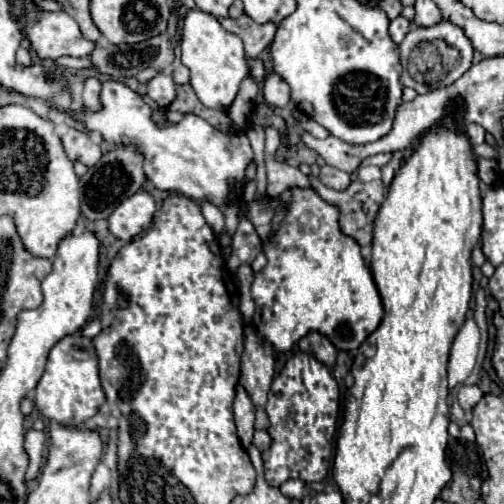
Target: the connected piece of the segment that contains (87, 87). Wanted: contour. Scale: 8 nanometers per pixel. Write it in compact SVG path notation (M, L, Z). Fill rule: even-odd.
M86 78L86 82L84 82L84 104L92 112L100 110L100 90L102 90L102 84L98 78Z

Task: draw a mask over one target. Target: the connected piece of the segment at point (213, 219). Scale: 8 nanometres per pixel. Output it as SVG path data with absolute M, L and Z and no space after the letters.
M202 202L202 214L206 218L206 222L212 226L212 232L216 234L216 238L220 238L220 234L224 232L224 214L220 208L216 208L210 202Z

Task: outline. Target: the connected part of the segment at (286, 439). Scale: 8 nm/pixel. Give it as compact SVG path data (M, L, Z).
M298 350L286 360L280 374L272 380L266 404L272 446L262 452L262 460L266 482L270 486L280 486L290 478L300 478L304 482L324 480L334 450L336 422L340 412L338 396L340 390L336 380L312 354Z

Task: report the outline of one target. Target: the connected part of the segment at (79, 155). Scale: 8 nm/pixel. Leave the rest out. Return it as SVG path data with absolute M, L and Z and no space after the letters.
M70 128L62 136L62 142L64 142L68 158L70 160L78 160L78 162L82 162L86 166L94 166L100 160L100 156L102 156L100 146L94 144L86 132L80 132L76 128Z

